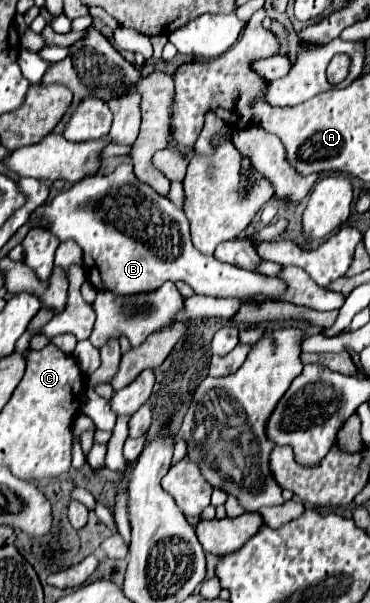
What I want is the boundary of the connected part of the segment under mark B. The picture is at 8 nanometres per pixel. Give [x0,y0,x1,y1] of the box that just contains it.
[31,156,285,296]

